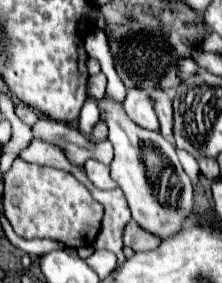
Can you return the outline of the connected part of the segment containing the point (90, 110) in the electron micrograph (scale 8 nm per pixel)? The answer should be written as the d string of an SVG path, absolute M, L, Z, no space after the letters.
M87 100L87 102L85 102L85 106L83 106L83 110L81 110L79 130L81 130L83 134L91 132L91 130L93 130L93 124L95 124L97 120L99 120L99 106L97 106L97 102Z

